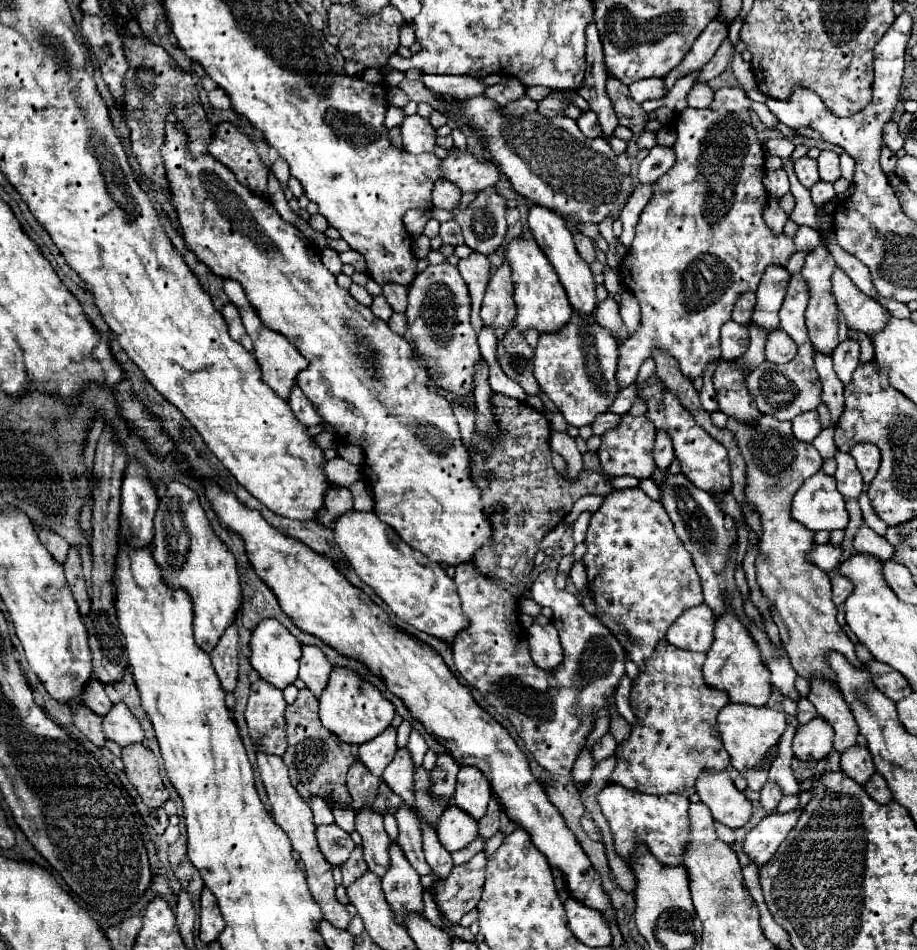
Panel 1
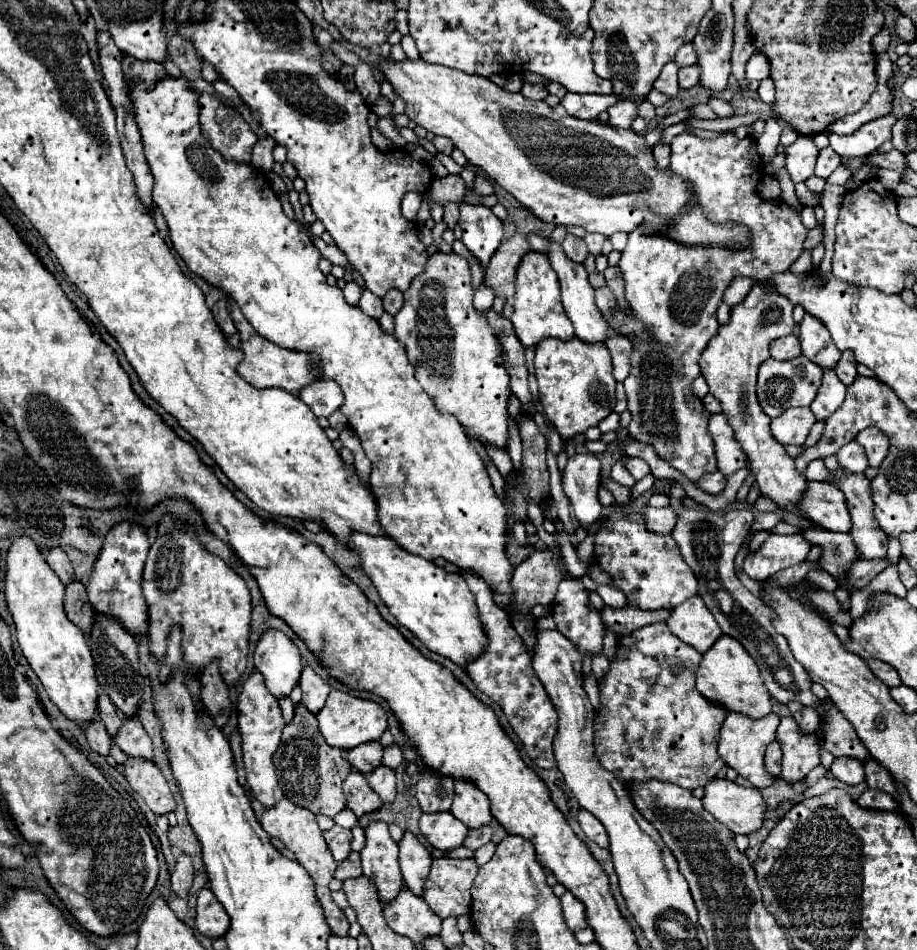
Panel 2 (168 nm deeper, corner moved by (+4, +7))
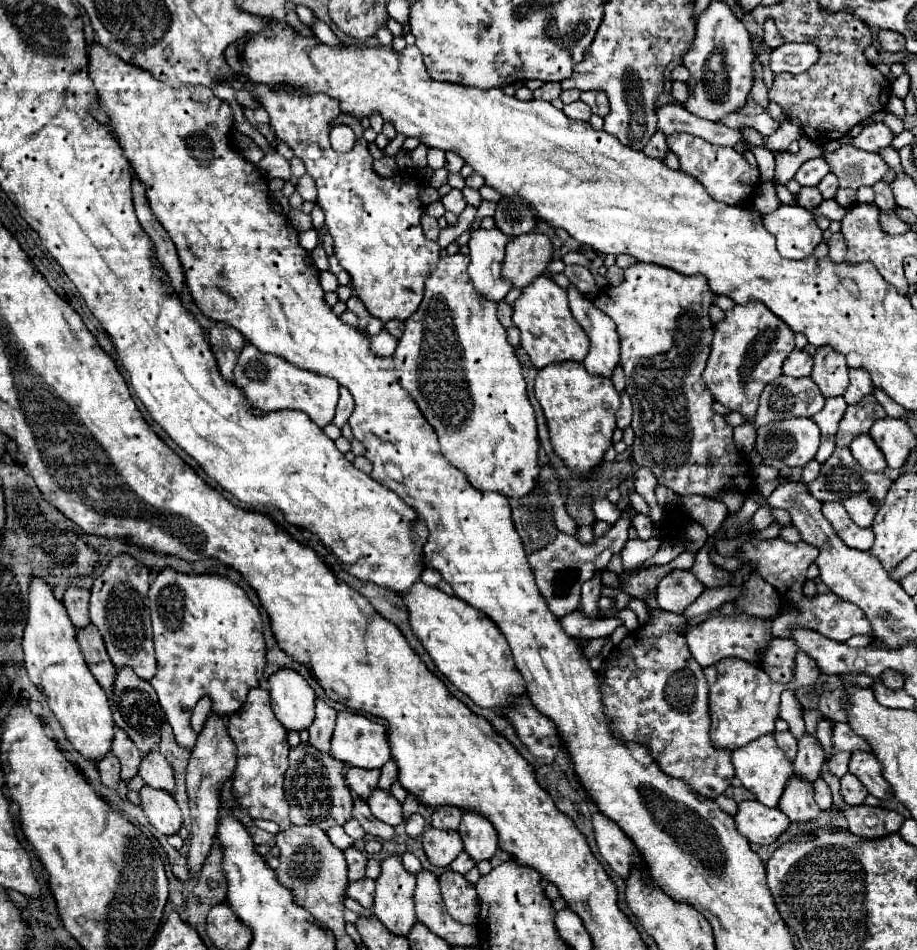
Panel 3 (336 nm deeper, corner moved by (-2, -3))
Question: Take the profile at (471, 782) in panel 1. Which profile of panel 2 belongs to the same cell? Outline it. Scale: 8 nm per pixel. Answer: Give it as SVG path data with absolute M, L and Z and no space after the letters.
M462 779L456 781L456 795L450 813L458 821L462 821L468 829L476 829L492 823L488 797L474 783Z

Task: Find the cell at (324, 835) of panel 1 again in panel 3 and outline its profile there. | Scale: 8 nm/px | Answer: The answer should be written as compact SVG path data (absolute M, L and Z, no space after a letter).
M354 845L344 849L346 855L346 863L348 863L348 879L356 881L364 877L364 869L366 869L366 855L362 851L358 851Z

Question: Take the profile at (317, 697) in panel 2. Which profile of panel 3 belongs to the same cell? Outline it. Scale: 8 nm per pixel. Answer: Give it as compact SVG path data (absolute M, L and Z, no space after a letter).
M316 697L316 717L308 727L310 743L326 753L330 753L328 749L330 749L330 739L334 731L334 719L336 719L336 711L330 705L326 705L320 697Z

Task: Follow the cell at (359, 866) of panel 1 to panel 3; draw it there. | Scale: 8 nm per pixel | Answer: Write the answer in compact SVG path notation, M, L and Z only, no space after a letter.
M364 877L358 881L350 881L346 887L346 893L356 899L364 909L370 909L374 903L374 881Z

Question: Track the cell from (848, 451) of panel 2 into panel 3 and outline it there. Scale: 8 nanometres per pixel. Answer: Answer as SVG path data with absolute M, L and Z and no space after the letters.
M866 433L858 435L850 443L850 451L852 451L854 459L862 465L864 471L884 471L886 469L882 451L874 445L874 441L870 441L870 435L866 435Z

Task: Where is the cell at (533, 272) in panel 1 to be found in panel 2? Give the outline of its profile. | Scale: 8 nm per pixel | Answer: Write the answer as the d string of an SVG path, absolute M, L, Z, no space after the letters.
M532 251L522 259L518 277L516 277L516 293L514 293L514 299L506 301L504 317L512 321L516 337L524 347L536 347L542 339L548 339L548 337L556 337L562 341L574 339L574 327L560 303L558 275L542 253Z

